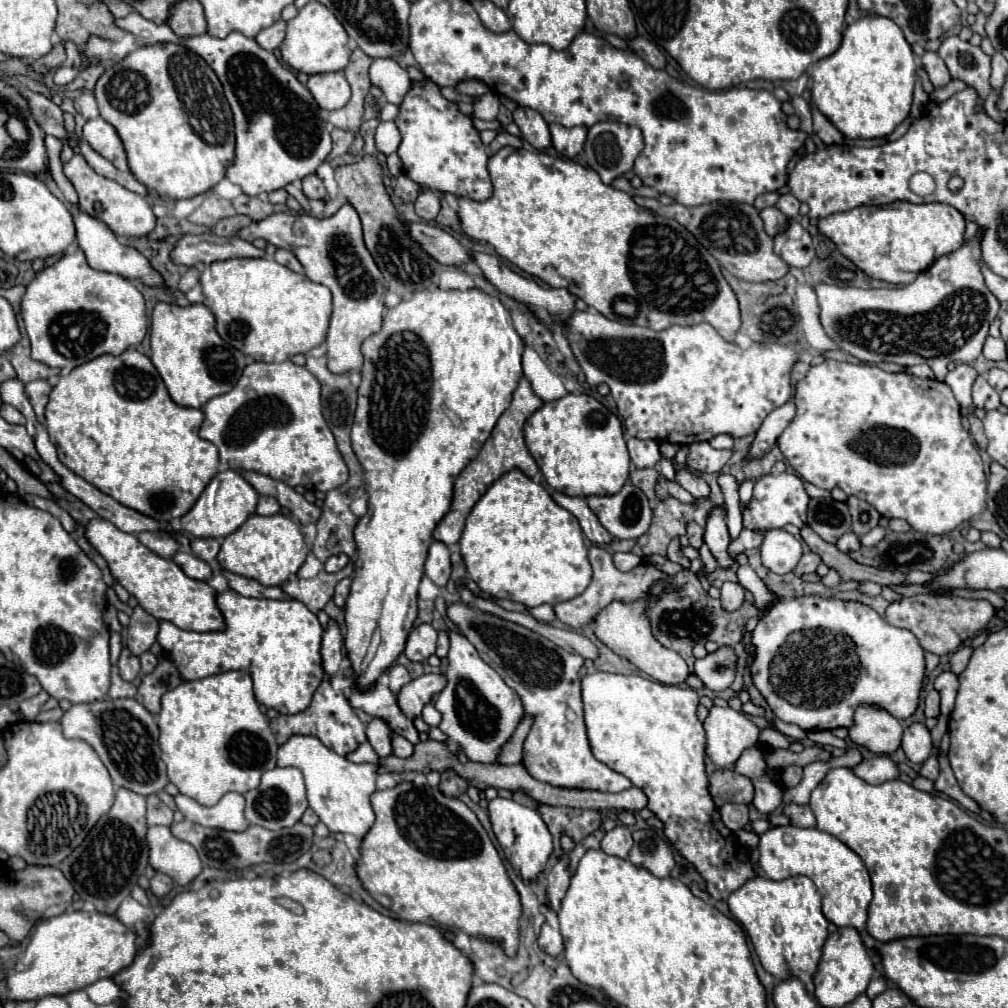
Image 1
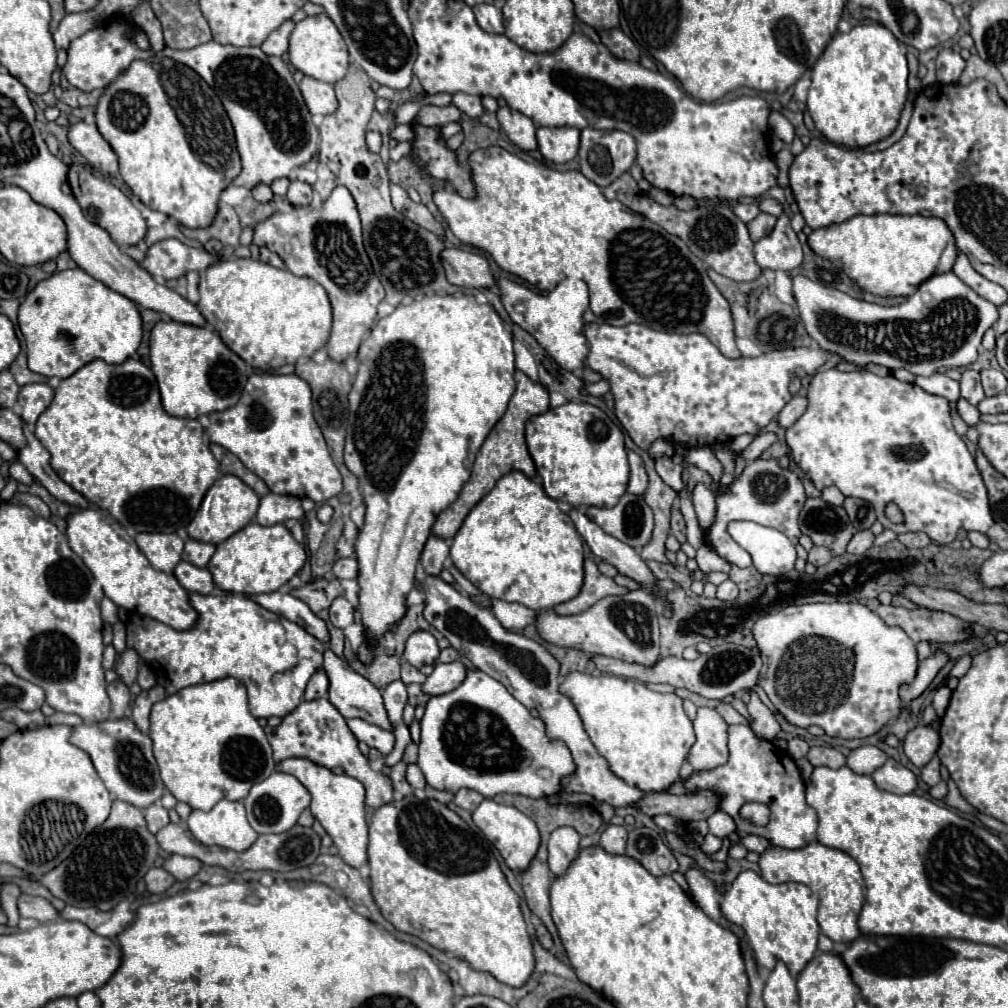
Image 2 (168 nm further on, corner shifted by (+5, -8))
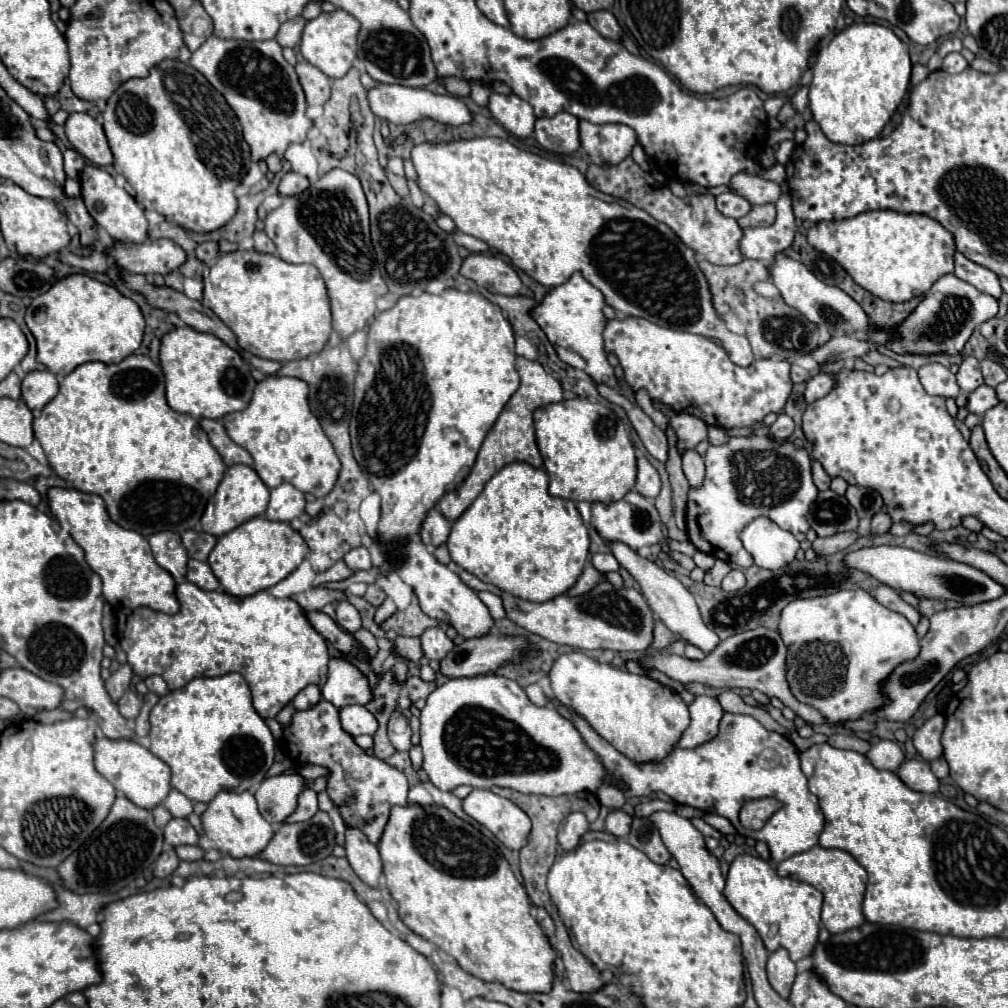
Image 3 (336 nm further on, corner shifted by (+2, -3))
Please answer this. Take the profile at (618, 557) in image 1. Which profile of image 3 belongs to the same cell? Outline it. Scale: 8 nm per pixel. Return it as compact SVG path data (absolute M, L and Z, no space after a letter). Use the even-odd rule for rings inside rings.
M596 553L592 555L592 565L600 571L600 573L608 573L608 571L618 571L618 561L612 553Z

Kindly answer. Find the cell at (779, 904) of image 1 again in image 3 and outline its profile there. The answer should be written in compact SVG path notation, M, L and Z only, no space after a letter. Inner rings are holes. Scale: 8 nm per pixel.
M738 855L730 863L724 897L750 925L756 927L768 951L784 947L790 953L792 961L798 961L812 953L818 941L822 907L822 893L816 887L796 879L780 877L776 869L760 857Z

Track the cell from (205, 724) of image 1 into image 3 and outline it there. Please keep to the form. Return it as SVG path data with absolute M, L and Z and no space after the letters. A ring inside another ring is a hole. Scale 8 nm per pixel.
M240 673L192 679L188 685L160 697L150 713L150 751L172 769L172 787L192 801L210 803L220 791L248 791L262 783L274 763L276 741L264 719L252 707L252 695Z

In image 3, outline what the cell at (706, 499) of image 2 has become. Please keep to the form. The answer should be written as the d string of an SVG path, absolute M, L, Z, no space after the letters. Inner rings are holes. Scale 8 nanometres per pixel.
M696 449L682 451L682 469L692 487L702 485L704 481L704 459L698 455Z

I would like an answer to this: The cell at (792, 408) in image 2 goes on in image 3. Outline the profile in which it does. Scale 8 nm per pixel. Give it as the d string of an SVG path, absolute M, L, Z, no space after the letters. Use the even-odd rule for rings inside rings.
M818 373L818 375L814 375L814 377L806 383L804 399L806 399L808 403L812 403L812 401L828 395L834 385L836 385L836 373Z

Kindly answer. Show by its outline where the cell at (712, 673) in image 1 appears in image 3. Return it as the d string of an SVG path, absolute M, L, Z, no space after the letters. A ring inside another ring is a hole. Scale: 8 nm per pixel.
M758 627L758 629L750 629L746 633L738 633L738 635L732 635L724 641L720 641L720 645L712 653L708 653L706 659L702 659L702 661L690 661L680 655L654 655L654 657L646 657L644 661L640 661L640 667L658 669L658 671L666 673L670 679L680 681L680 683L696 681L696 683L704 683L704 685L710 685L716 689L726 689L726 687L758 689L758 691L766 693L768 697L778 697L786 707L790 707L804 721L822 725L824 717L814 707L802 705L800 701L796 701L794 695L790 693L790 685L786 681L786 653L788 653L788 649L786 649L778 629Z

